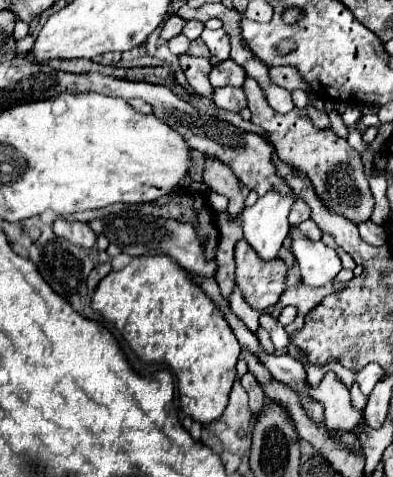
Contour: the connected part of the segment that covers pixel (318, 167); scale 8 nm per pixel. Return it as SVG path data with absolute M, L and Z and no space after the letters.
M245 78L243 84L245 96L247 96L247 106L251 110L251 122L261 126L265 132L269 132L271 136L271 144L277 150L277 156L297 168L303 170L309 180L313 182L315 192L319 194L319 198L323 200L323 204L331 210L337 212L345 218L349 218L353 224L361 224L365 220L369 220L371 212L373 212L373 194L369 190L369 184L365 180L363 174L363 162L357 150L353 150L345 138L337 136L333 130L317 130L311 120L307 118L305 109L295 107L289 113L280 114L275 112L265 94L261 92L261 86L255 78Z

